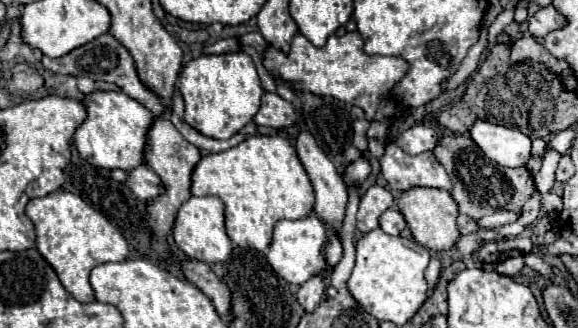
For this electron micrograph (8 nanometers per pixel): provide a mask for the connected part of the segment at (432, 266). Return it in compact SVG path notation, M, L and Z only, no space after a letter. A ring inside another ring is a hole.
M431 258L428 267L425 270L425 279L427 281L429 291L432 291L439 279L442 270L441 262L436 258Z

